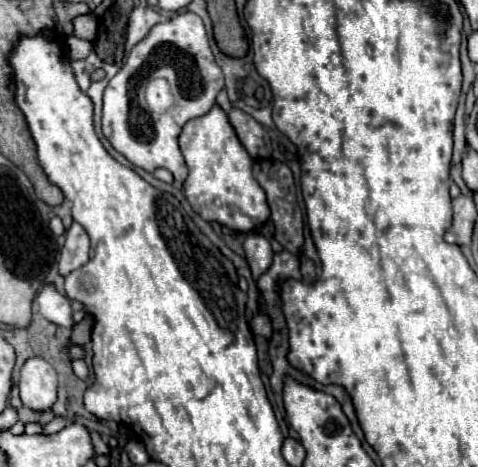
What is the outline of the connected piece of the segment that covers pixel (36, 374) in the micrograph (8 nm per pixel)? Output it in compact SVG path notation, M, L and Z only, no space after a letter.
M30 357L20 369L18 389L24 407L32 411L48 411L56 403L56 371L44 359Z

